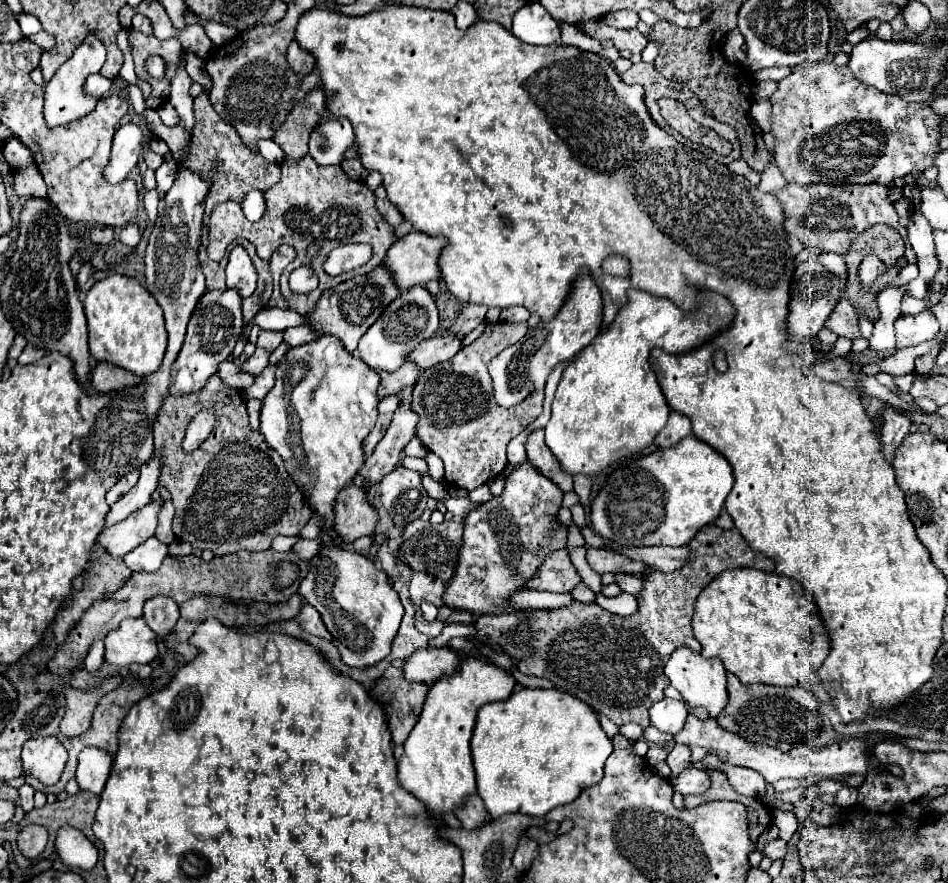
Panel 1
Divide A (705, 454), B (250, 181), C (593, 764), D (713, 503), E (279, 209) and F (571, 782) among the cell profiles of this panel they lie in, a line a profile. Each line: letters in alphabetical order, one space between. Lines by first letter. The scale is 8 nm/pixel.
A D
B
C F
E

